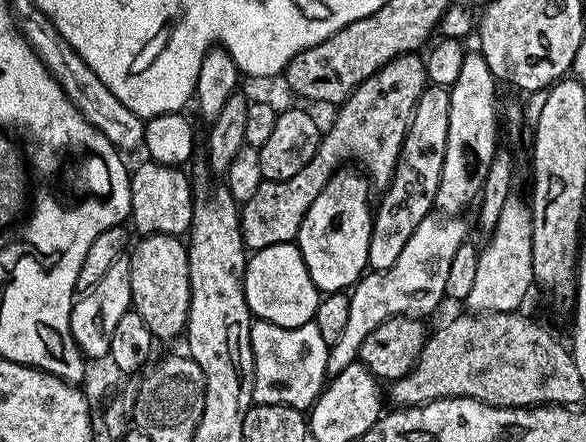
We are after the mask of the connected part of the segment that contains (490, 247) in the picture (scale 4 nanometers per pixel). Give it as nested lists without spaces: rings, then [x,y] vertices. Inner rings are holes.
[[[511,194],[508,202],[504,202],[504,210],[500,210],[500,222],[496,222],[496,230],[489,233],[490,240],[478,253],[476,266],[476,282],[472,285],[472,294],[468,294],[465,307],[474,312],[517,312],[523,306],[530,287],[535,287],[532,270],[532,230],[534,222],[531,207]]]

